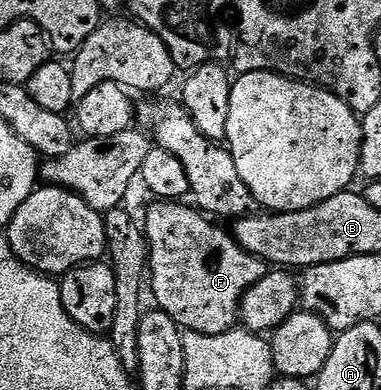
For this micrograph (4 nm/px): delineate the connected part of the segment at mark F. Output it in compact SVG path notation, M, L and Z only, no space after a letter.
M157 200L148 209L148 218L142 221L148 243L150 293L156 296L159 312L170 315L181 330L202 335L222 335L237 328L240 321L240 300L270 272L263 257L250 255L231 232L219 229L199 208L180 201Z

